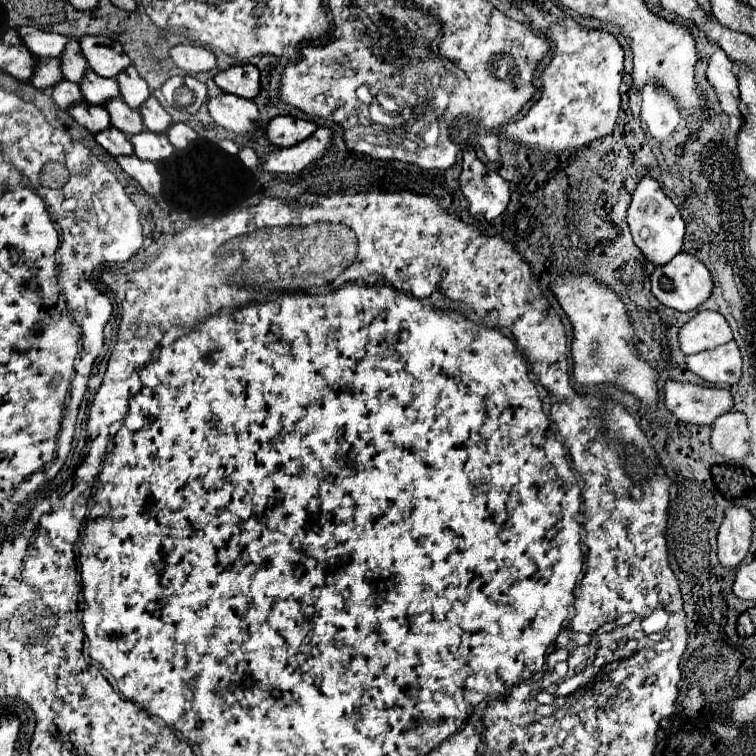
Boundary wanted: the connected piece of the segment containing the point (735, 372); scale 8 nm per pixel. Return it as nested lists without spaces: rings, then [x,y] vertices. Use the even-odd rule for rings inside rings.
[[[735,340],[713,350],[691,354],[685,360],[689,370],[709,384],[737,384],[741,378],[741,352]]]

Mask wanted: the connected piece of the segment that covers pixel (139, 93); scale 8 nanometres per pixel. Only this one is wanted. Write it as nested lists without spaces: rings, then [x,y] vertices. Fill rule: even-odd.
[[[133,66],[123,70],[117,76],[117,82],[119,82],[121,98],[135,110],[139,110],[143,106],[143,102],[147,102],[147,98],[151,96],[151,92],[147,88],[147,82],[139,76],[139,72]]]

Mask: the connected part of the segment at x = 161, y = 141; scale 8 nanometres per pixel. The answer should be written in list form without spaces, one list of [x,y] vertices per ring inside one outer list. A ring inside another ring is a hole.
[[[141,132],[135,136],[129,136],[135,156],[139,156],[141,160],[151,160],[151,162],[161,162],[173,156],[175,148],[173,144],[167,140],[167,134],[155,134],[155,132]]]

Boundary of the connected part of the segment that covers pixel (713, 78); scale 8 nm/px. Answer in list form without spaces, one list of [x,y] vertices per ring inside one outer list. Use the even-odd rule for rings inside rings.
[[[715,46],[713,56],[709,58],[707,66],[707,80],[717,90],[717,98],[721,102],[721,110],[729,116],[741,116],[739,112],[739,80],[733,74],[733,62],[727,58],[727,54]]]

